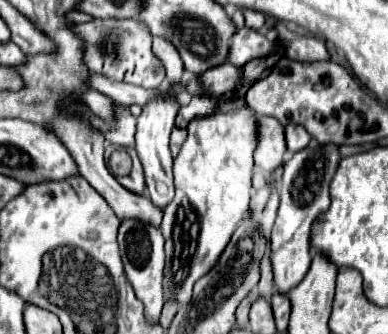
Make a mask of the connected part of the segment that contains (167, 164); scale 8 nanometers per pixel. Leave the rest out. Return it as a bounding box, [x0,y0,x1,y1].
[135,83,183,209]

